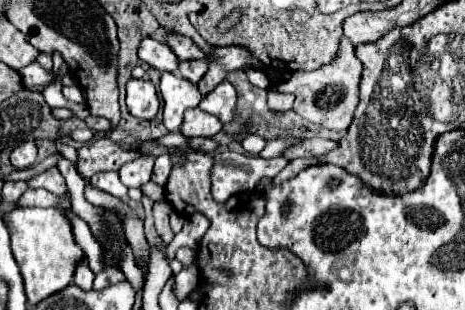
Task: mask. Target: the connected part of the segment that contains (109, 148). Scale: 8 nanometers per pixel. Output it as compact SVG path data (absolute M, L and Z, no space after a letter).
M99 139L89 147L77 149L79 163L77 171L85 177L91 177L97 171L117 171L123 163L133 161L141 155L141 151L125 151L119 145L111 143L111 139Z

